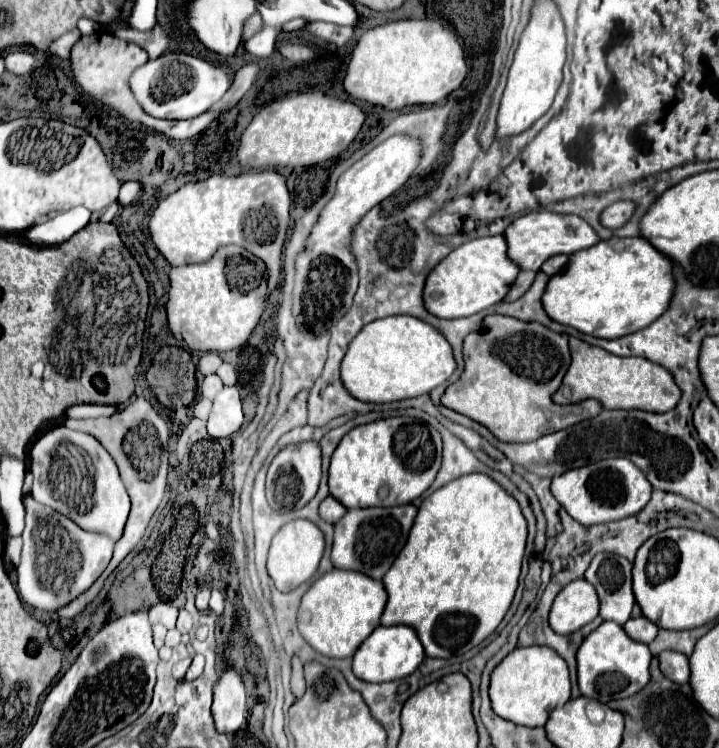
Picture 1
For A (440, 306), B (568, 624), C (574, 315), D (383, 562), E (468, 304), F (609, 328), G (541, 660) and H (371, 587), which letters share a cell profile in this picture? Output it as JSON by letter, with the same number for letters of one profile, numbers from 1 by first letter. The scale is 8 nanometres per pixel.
{"A":1,"B":2,"C":3,"D":4,"E":1,"F":3,"G":5,"H":6}

